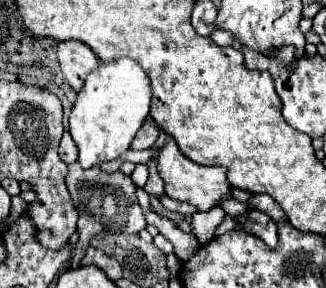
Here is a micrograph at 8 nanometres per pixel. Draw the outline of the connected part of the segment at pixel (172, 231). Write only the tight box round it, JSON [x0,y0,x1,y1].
[145,212,195,262]

